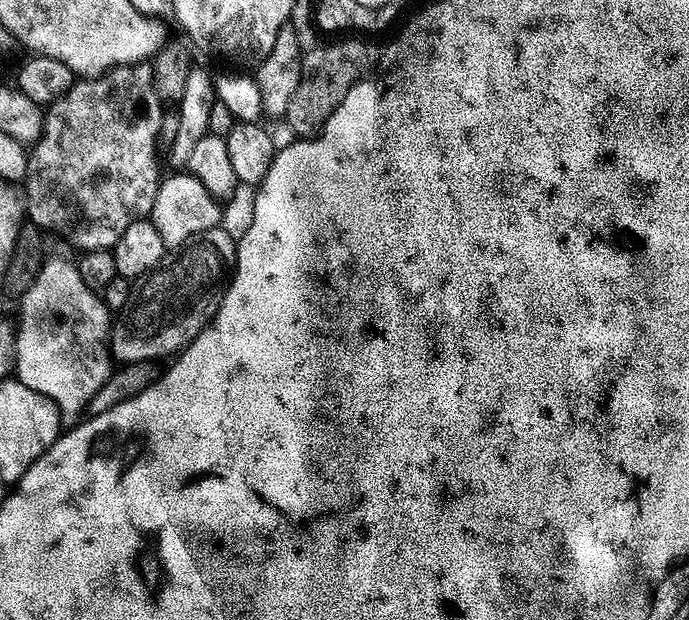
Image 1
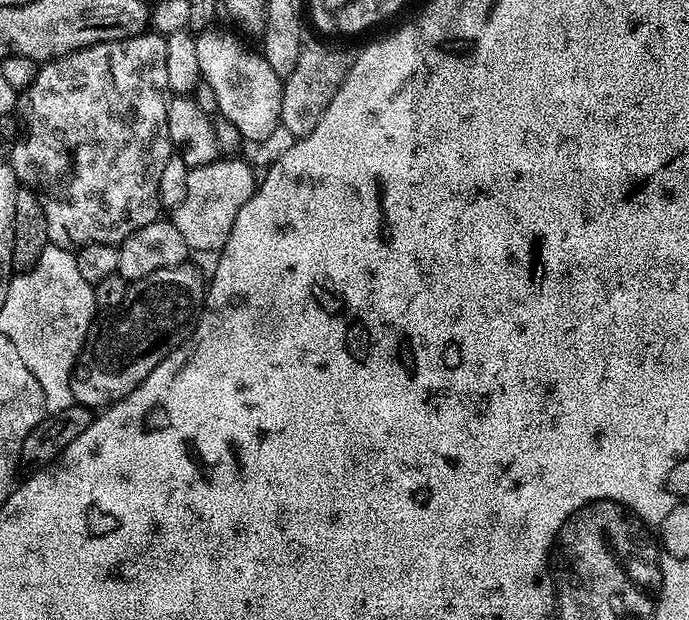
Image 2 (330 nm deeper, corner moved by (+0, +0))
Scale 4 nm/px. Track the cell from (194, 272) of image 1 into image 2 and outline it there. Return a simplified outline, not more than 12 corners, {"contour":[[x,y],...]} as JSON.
{"contour":[[205,277],[131,281],[72,371],[79,407],[124,400],[191,336]]}

